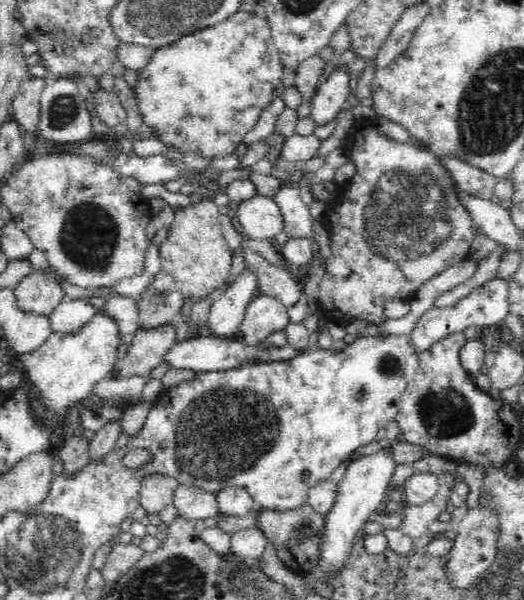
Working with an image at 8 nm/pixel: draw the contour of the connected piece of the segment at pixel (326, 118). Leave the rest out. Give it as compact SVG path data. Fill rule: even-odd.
M337 67L326 81L321 83L310 101L310 116L316 126L321 127L335 120L343 111L353 82L354 77L347 67Z

